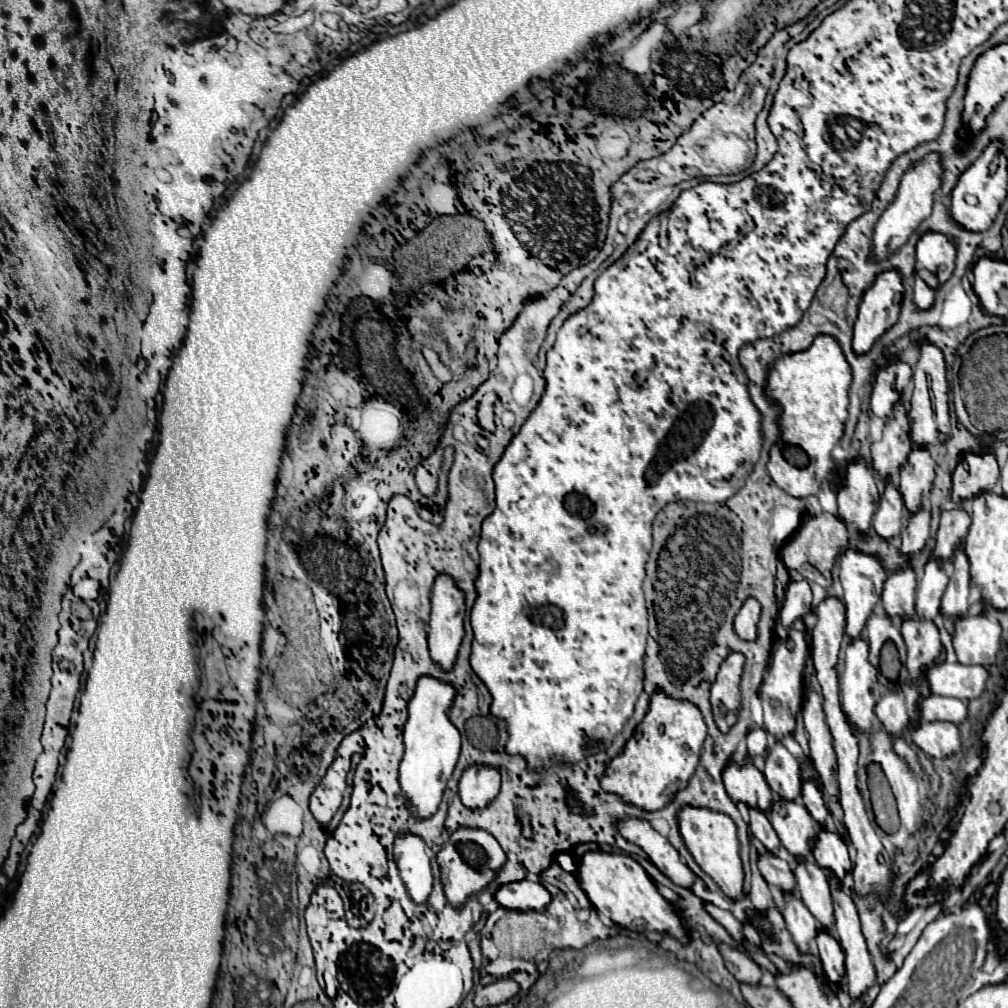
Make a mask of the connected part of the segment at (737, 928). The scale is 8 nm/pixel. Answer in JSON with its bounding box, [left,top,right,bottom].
[706,904,744,942]

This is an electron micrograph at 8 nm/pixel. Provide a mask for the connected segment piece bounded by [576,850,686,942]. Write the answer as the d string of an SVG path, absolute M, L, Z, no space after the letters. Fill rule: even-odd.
M588 850L578 864L576 878L580 888L590 898L592 906L598 910L600 916L610 918L614 924L626 926L636 932L644 930L658 930L658 932L670 932L678 940L686 940L682 922L674 910L674 906L656 892L656 886L652 878L646 874L646 870L628 854L614 854L614 852L598 852Z

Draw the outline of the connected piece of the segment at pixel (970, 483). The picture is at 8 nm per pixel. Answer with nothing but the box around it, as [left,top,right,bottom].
[952,450,1000,504]

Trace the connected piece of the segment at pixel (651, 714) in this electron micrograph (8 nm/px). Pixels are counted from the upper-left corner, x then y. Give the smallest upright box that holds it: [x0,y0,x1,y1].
[600,690,706,810]

